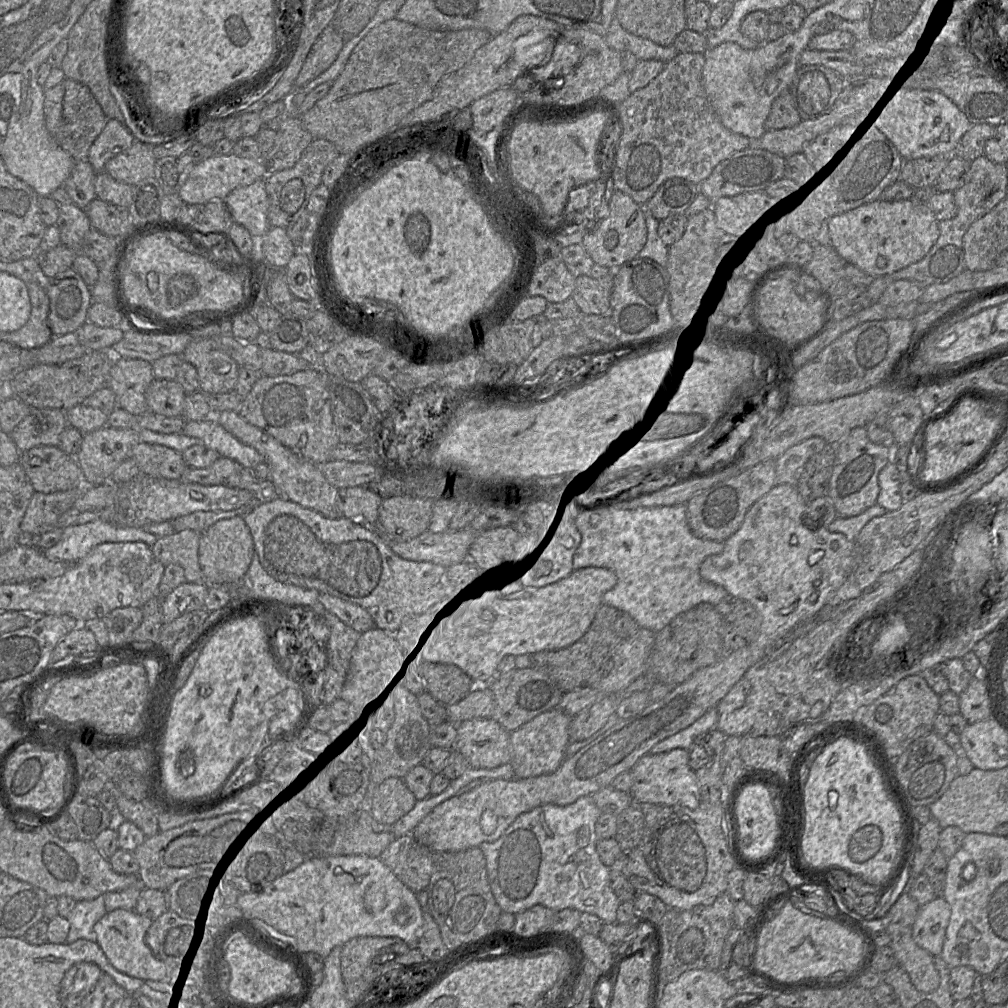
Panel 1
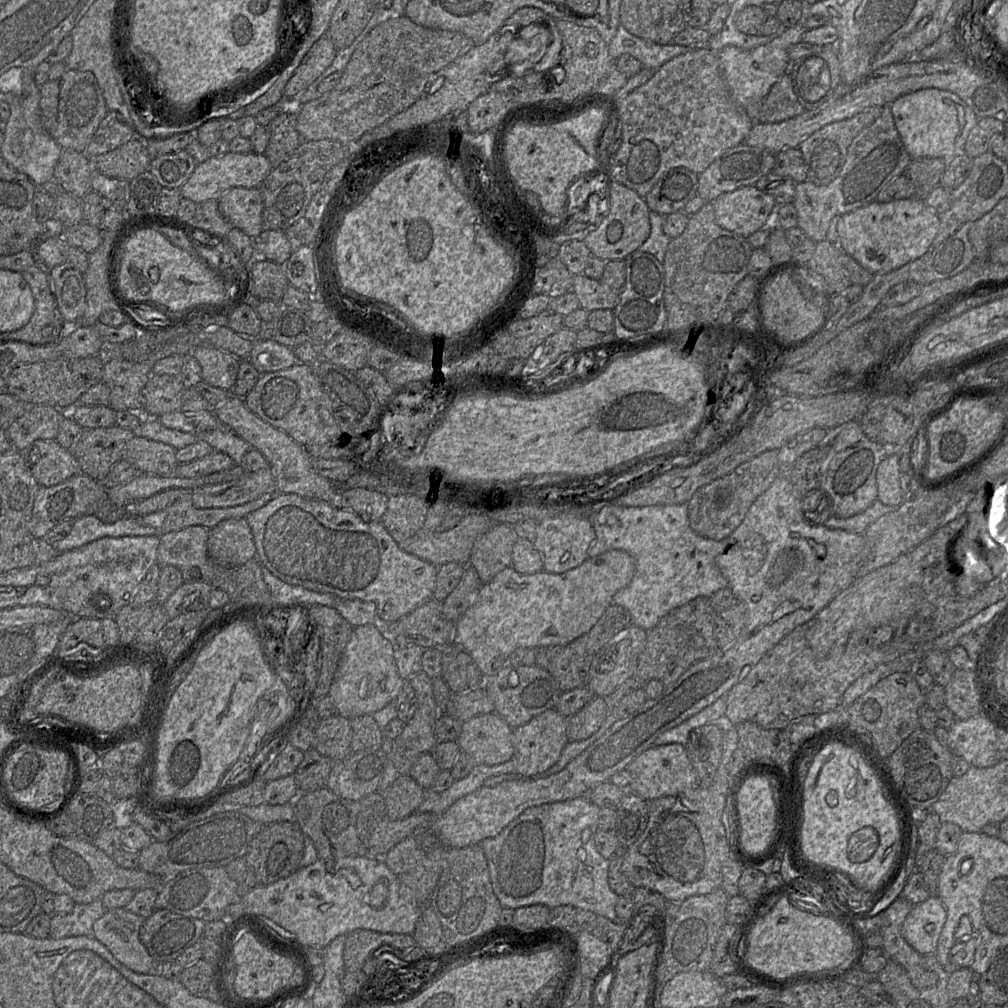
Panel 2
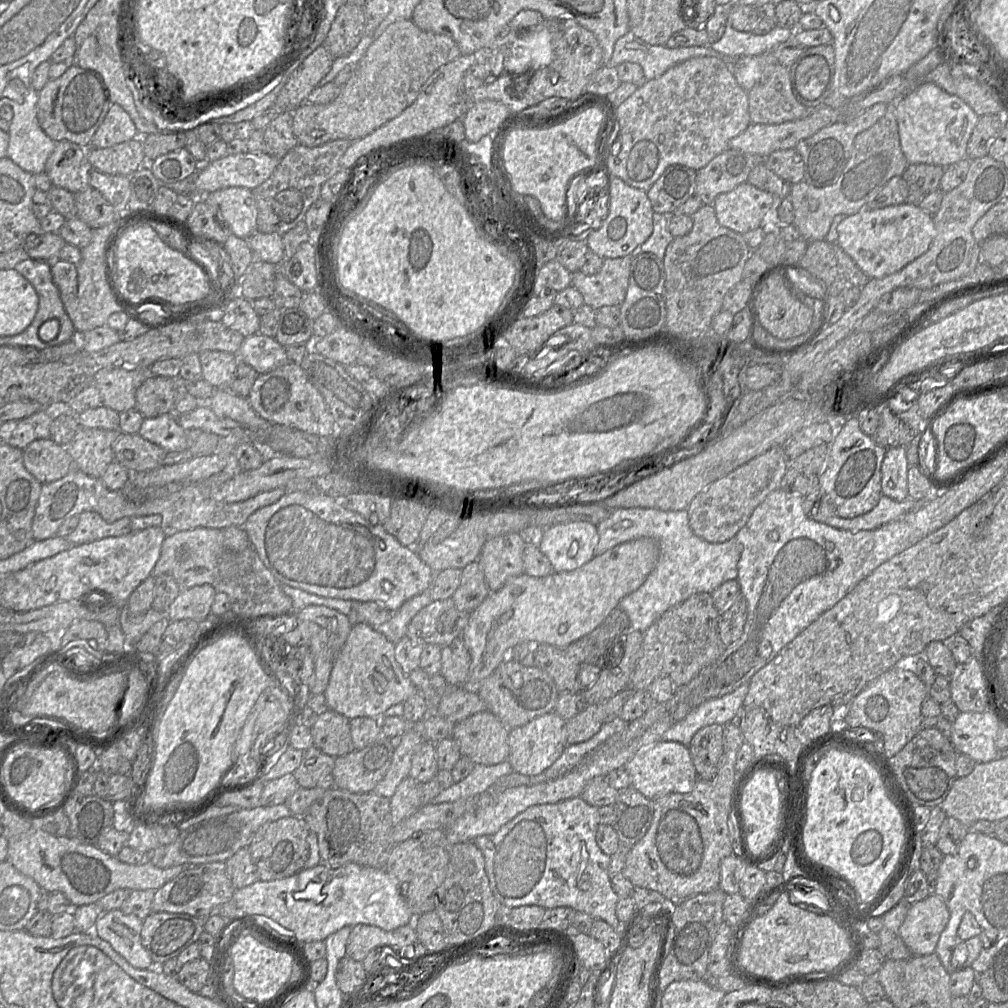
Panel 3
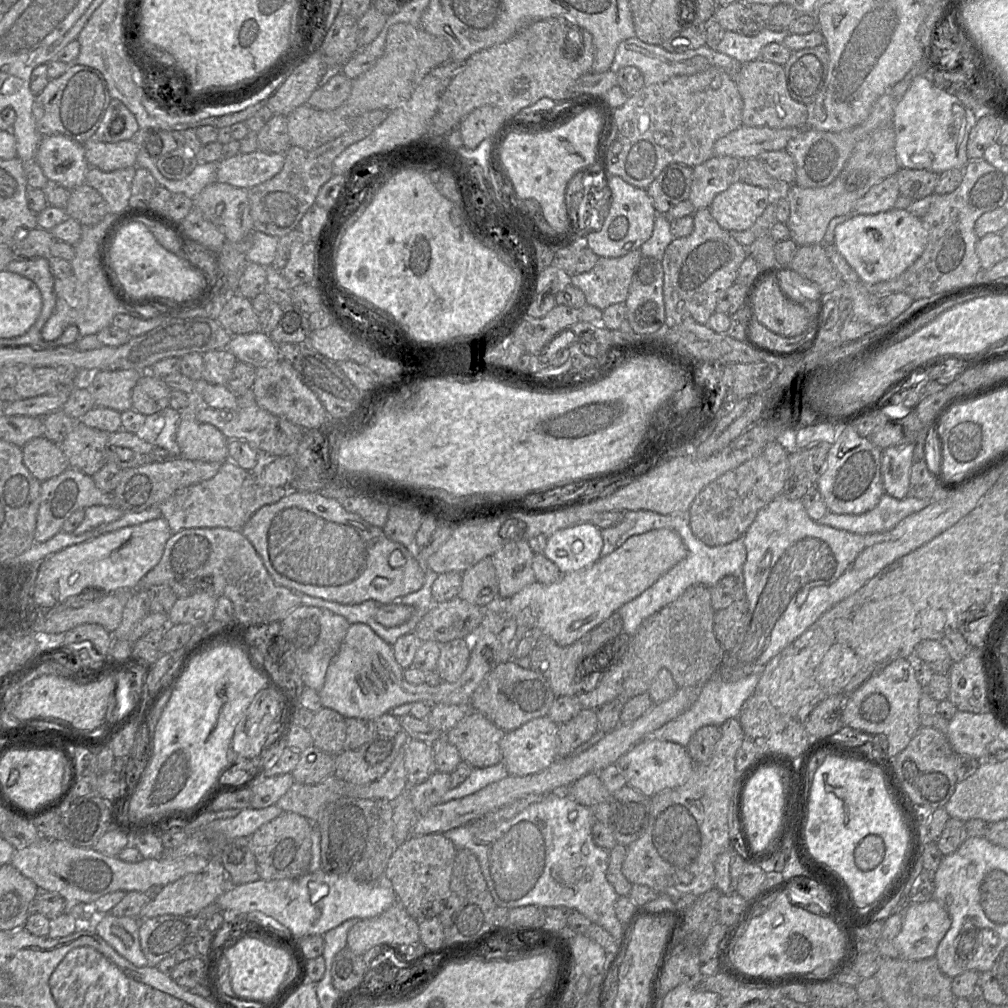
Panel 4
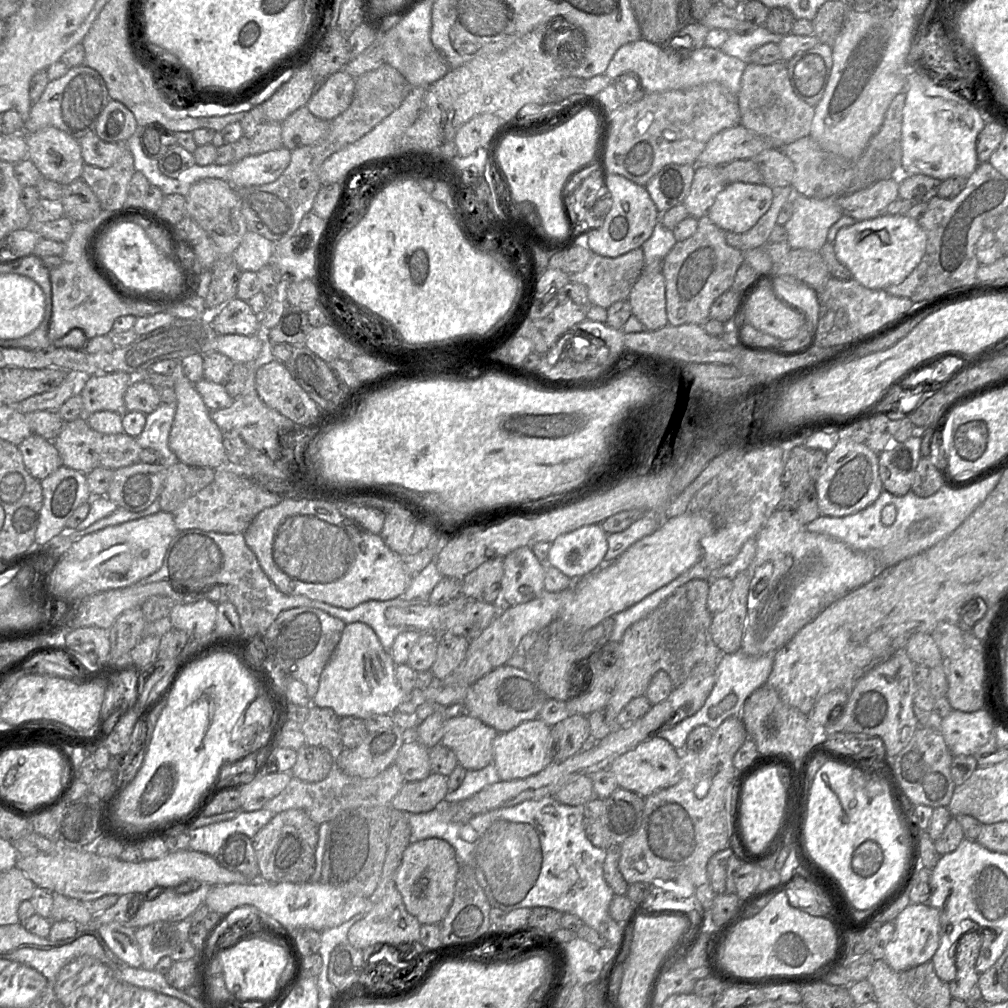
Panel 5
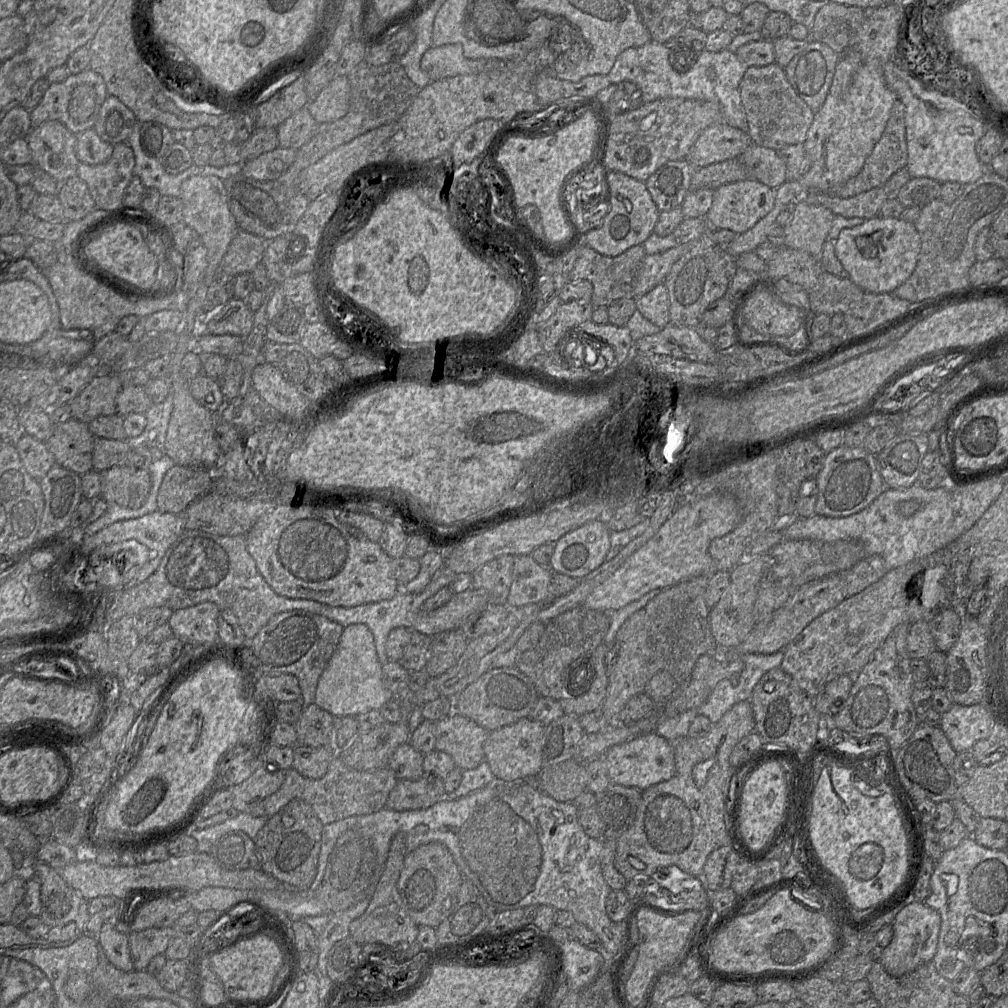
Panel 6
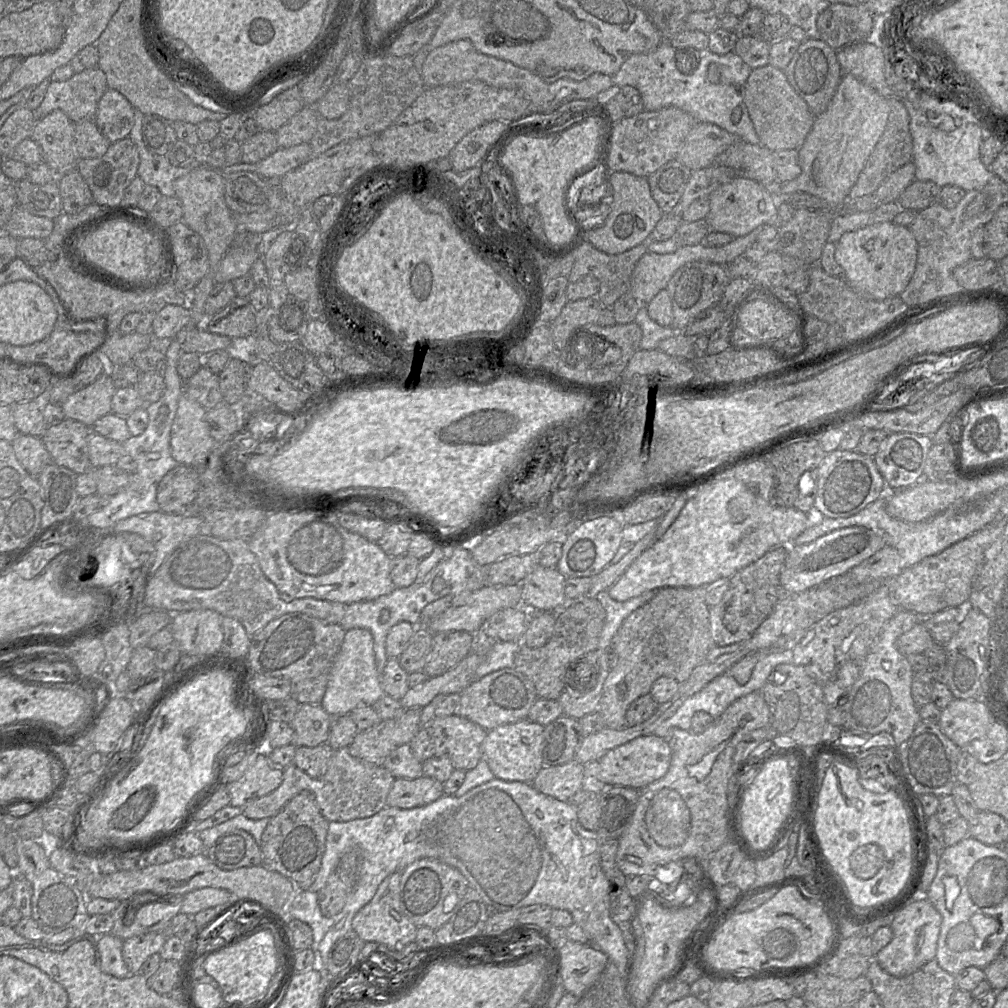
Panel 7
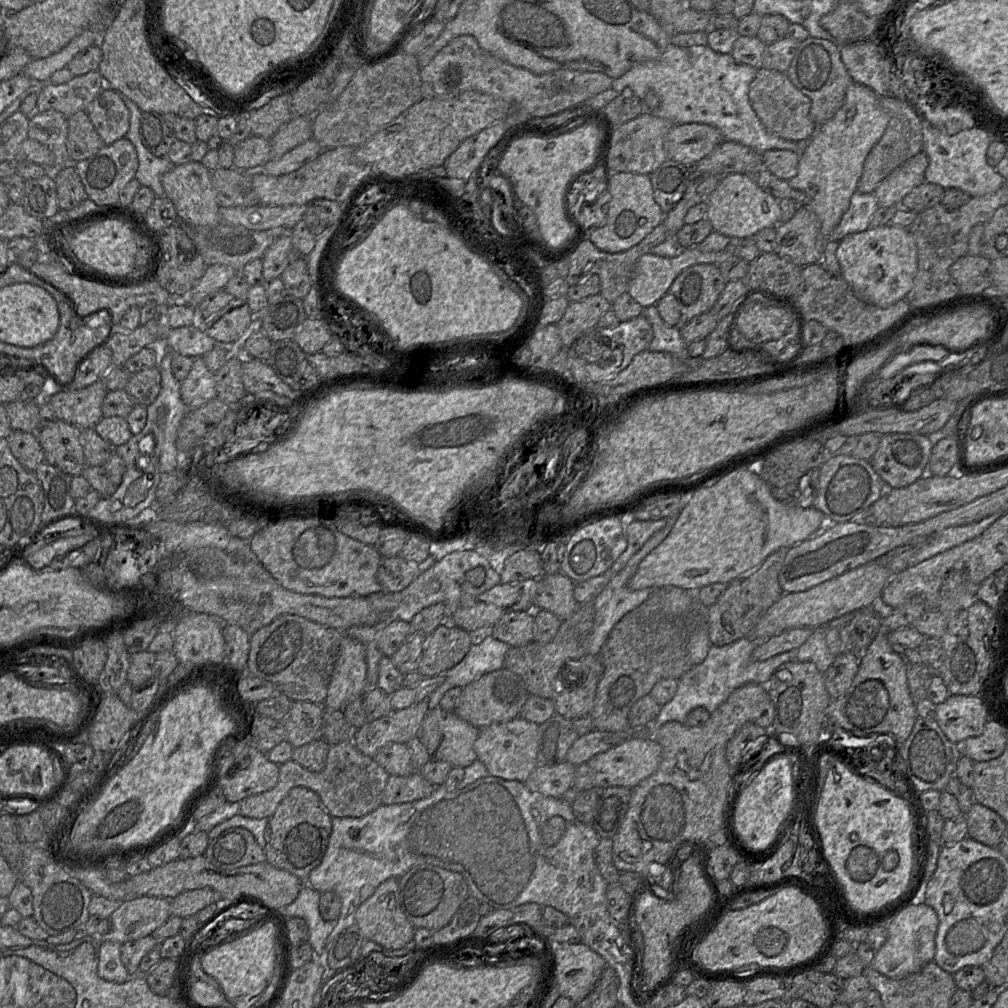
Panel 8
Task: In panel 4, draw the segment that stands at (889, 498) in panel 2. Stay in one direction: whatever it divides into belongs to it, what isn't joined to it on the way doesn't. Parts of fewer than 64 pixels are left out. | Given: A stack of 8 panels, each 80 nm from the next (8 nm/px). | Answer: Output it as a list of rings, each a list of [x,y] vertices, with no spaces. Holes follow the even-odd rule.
[[[914,443],[890,446],[882,450],[881,476],[884,493],[896,499],[908,496],[913,451]]]

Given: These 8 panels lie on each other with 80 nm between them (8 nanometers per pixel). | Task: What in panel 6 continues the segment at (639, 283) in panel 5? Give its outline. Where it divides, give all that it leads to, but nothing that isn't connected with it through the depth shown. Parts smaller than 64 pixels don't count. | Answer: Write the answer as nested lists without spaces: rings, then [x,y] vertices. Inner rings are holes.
[[[664,283],[636,298],[636,309],[654,325],[664,328],[670,324],[670,299]]]

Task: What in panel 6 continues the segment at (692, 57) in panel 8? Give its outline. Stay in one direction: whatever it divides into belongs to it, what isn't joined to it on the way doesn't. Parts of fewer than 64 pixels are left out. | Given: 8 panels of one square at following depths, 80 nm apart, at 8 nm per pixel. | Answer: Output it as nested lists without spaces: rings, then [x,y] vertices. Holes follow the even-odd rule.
[[[756,31],[734,36],[731,44],[725,50],[711,52],[704,49],[698,54],[696,63],[685,73],[678,72],[672,66],[669,61],[670,49],[665,43],[651,40],[643,46],[628,48],[620,53],[607,76],[614,84],[630,81],[639,86],[642,103],[663,98],[715,102],[720,106],[724,122],[748,133],[748,122],[740,94],[740,83],[748,65],[737,56],[736,50],[746,43],[761,39],[763,39],[761,31]]]

